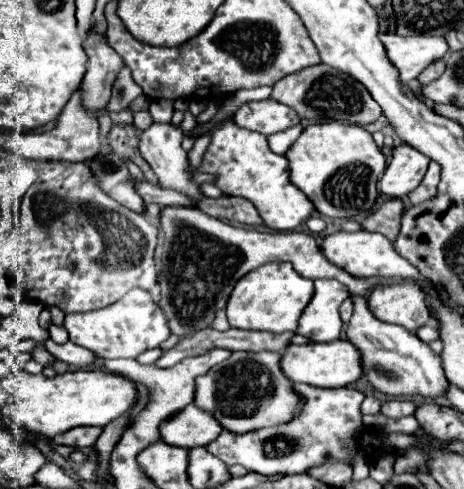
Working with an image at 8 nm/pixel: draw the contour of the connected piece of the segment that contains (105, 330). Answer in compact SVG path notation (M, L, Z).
M134 288L122 300L100 312L66 314L66 320L64 328L68 330L70 340L78 346L88 348L98 358L136 358L150 348L158 348L170 336L166 316L158 310L152 294L142 288Z

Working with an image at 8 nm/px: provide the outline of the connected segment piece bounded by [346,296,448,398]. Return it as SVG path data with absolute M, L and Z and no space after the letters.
M350 296L354 304L352 320L348 324L348 340L360 350L362 364L364 364L364 378L368 382L390 396L424 396L424 398L438 398L444 396L448 380L442 370L442 360L436 356L428 344L424 344L414 332L398 324L388 324L378 320L372 310L368 308L368 300L364 296Z

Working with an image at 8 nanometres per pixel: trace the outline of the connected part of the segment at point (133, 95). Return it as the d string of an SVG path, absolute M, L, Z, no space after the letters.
M122 66L114 84L112 84L112 96L106 104L106 110L108 112L122 112L122 110L128 110L130 104L140 96L140 88L134 84L132 80L132 74L130 74L130 68L128 66Z

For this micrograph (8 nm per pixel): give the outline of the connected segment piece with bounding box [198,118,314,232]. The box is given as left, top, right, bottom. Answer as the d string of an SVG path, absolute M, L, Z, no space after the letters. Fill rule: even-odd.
M232 118L214 124L208 130L208 134L212 140L204 152L198 172L216 176L214 184L222 190L222 194L242 196L250 200L256 206L264 224L276 232L294 230L298 224L302 224L306 218L312 216L314 204L304 196L304 192L300 192L290 182L286 156L274 154L264 134L240 128Z

